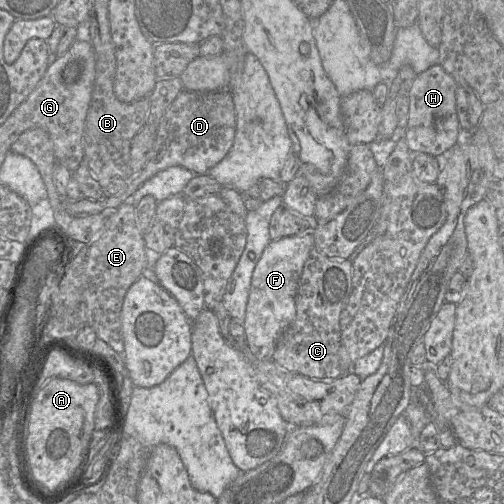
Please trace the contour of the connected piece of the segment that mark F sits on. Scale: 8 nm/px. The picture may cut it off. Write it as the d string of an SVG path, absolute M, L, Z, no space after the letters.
M313 231L270 241L254 269L243 327L247 345L261 359L273 359L280 336L296 318L299 280L314 246Z

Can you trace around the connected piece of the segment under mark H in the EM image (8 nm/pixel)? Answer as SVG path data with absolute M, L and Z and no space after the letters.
M439 64L416 76L408 95L409 119L405 131L407 145L412 153L444 158L462 138L456 109L457 86L455 79Z

